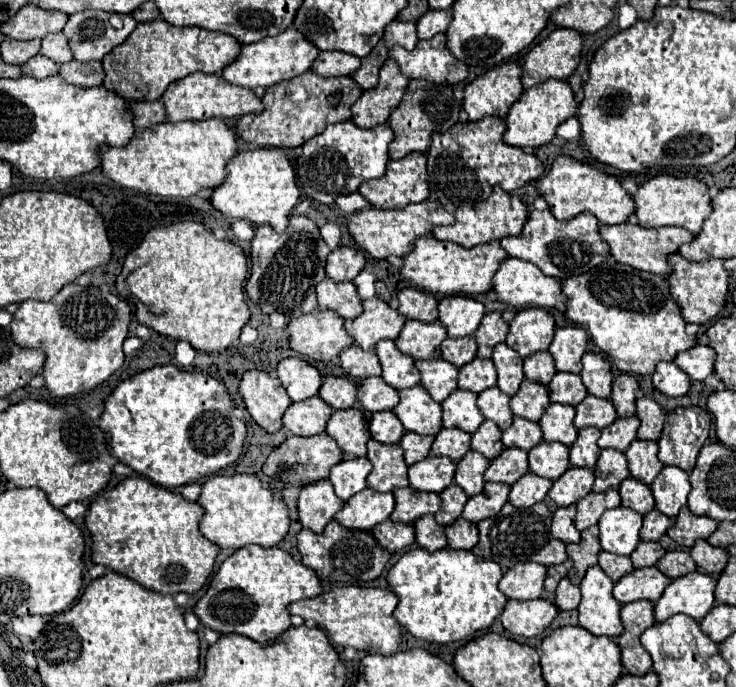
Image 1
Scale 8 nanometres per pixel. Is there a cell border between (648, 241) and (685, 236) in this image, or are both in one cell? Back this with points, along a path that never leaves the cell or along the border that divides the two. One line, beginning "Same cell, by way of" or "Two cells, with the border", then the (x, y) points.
Same cell, by way of (654, 247), (664, 234)

